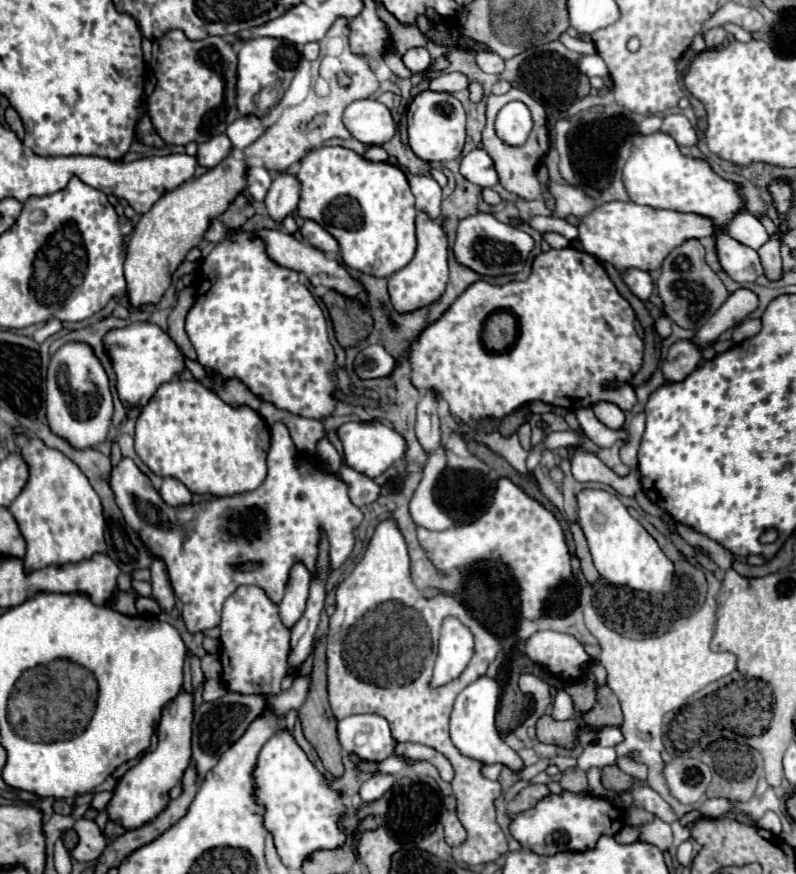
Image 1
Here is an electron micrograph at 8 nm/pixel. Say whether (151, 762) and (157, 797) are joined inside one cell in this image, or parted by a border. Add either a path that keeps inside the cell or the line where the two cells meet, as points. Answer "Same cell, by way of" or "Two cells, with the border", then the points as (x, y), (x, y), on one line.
Same cell, by way of (149, 780)

